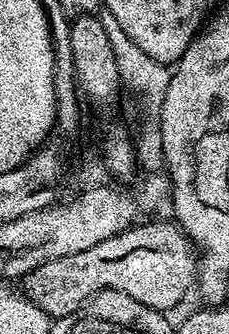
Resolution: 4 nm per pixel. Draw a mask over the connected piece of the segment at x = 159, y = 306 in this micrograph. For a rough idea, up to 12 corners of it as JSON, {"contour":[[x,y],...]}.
{"contour":[[133,224],[22,278],[49,318],[121,292],[167,313],[198,280],[179,224]]}

